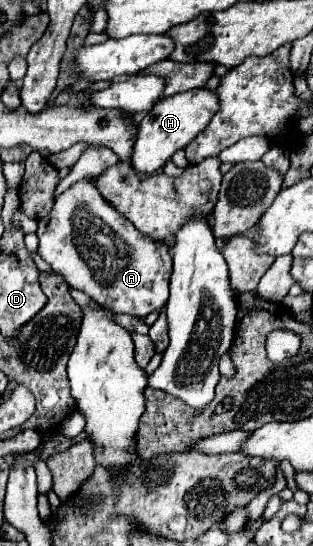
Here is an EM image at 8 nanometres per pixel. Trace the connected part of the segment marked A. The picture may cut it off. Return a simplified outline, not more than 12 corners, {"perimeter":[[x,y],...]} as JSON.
{"perimeter":[[72,184],[38,220],[38,254],[72,288],[146,318],[172,256]]}

